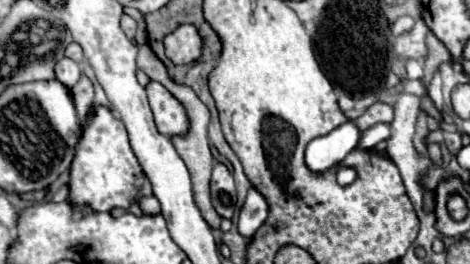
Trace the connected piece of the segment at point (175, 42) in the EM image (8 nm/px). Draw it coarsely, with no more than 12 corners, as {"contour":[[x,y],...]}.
{"contour":[[192,24],[164,38],[174,64],[196,62],[202,38]]}

